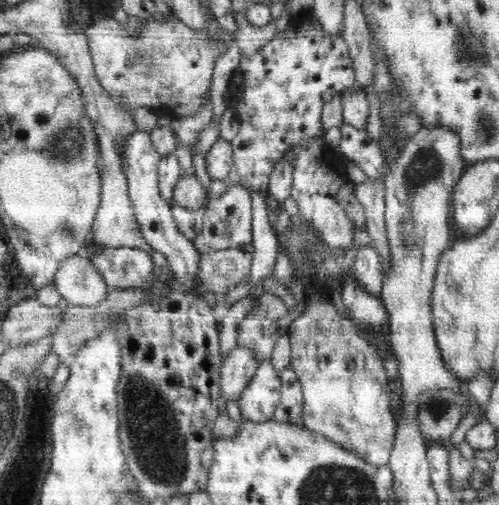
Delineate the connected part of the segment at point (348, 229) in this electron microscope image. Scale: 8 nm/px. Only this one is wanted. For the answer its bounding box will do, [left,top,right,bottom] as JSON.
[226,16,357,250]

